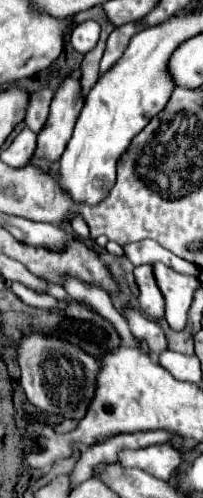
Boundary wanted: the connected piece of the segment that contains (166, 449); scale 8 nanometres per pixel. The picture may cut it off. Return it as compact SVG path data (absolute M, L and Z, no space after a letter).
M171 443L151 445L137 451L121 451L117 457L117 463L121 463L123 467L143 469L163 481L169 481L183 461L183 453L175 449Z

